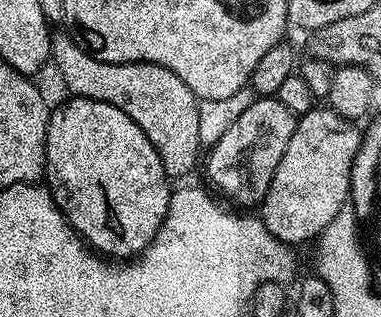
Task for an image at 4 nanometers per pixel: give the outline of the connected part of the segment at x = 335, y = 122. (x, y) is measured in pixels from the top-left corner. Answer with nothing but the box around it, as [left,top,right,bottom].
[258,108,362,243]

